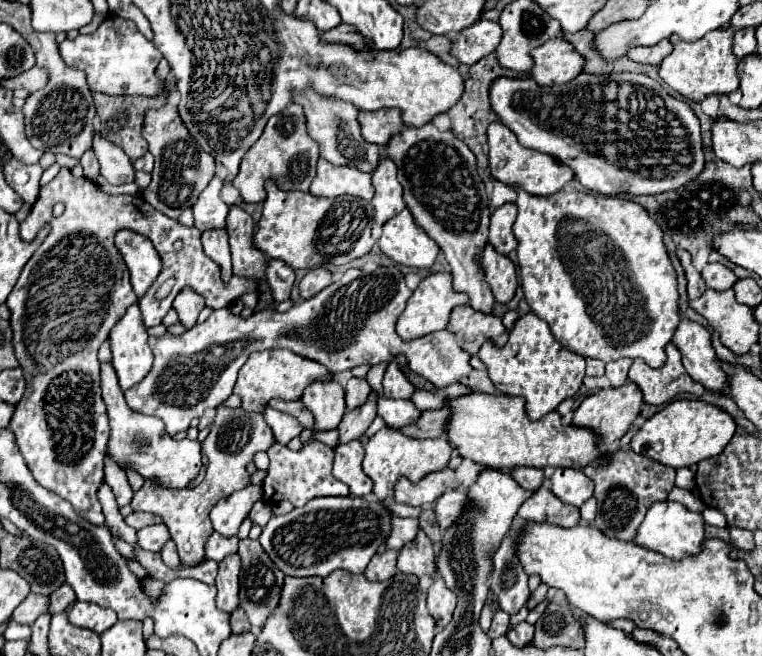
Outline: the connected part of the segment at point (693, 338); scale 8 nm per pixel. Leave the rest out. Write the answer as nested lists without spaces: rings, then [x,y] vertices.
[[[687,318],[681,320],[673,344],[683,354],[683,366],[687,374],[705,386],[705,390],[725,394],[727,374],[721,370],[721,362],[711,346],[711,334],[701,326]]]

